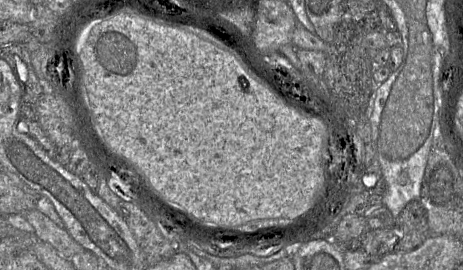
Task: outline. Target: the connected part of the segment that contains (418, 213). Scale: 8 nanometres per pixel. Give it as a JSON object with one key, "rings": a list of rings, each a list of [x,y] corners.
{"rings":[[[411,201],[405,205],[396,218],[399,240],[394,252],[407,252],[420,246],[429,236],[427,214],[420,201]]]}

